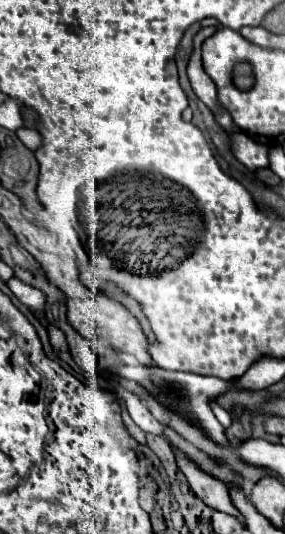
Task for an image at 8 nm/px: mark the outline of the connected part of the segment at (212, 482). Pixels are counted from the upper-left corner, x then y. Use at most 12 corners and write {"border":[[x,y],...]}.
{"border":[[182,452],[178,468],[212,510],[240,518],[226,484],[208,476]]}

